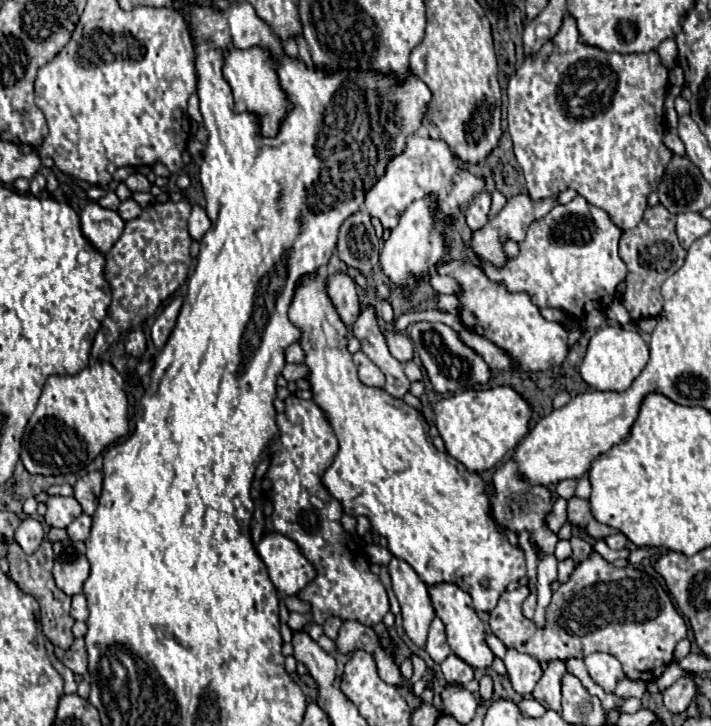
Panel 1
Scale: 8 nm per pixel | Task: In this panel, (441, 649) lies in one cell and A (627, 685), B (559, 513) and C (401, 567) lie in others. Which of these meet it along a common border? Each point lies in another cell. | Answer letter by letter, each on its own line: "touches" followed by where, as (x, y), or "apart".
A: apart
B: apart
C: touches (427, 633)

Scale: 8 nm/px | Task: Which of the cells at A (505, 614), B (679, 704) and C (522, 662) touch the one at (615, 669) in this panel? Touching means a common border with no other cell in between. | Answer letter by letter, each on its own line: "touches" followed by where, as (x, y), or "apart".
A: touches (611, 655)
B: apart
C: apart

